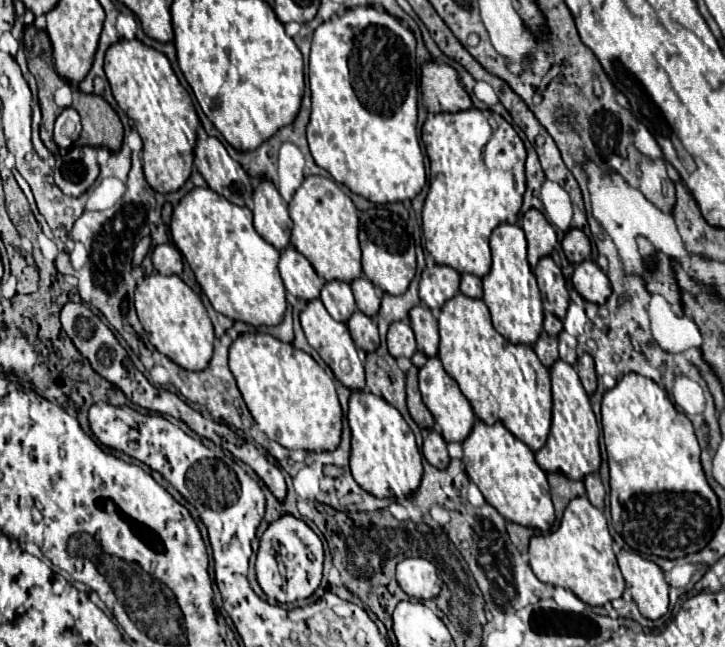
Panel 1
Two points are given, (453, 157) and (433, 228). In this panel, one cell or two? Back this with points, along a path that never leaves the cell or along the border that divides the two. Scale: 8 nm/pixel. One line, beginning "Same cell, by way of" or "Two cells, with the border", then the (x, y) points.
Same cell, by way of (447, 215)

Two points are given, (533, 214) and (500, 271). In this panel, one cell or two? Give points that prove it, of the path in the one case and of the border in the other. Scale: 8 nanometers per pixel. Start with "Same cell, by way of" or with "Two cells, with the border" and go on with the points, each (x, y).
Two cells, with the border (520, 221), (527, 241), (527, 258), (531, 270), (533, 270)

